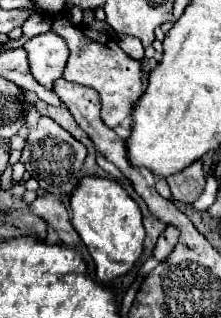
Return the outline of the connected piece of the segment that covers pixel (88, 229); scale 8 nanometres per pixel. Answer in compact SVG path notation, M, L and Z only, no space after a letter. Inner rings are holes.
M84 177L72 193L70 209L72 225L94 259L98 281L112 283L114 279L124 277L136 267L138 259L142 259L144 255L146 229L142 225L140 207L126 195L126 191L116 181Z

